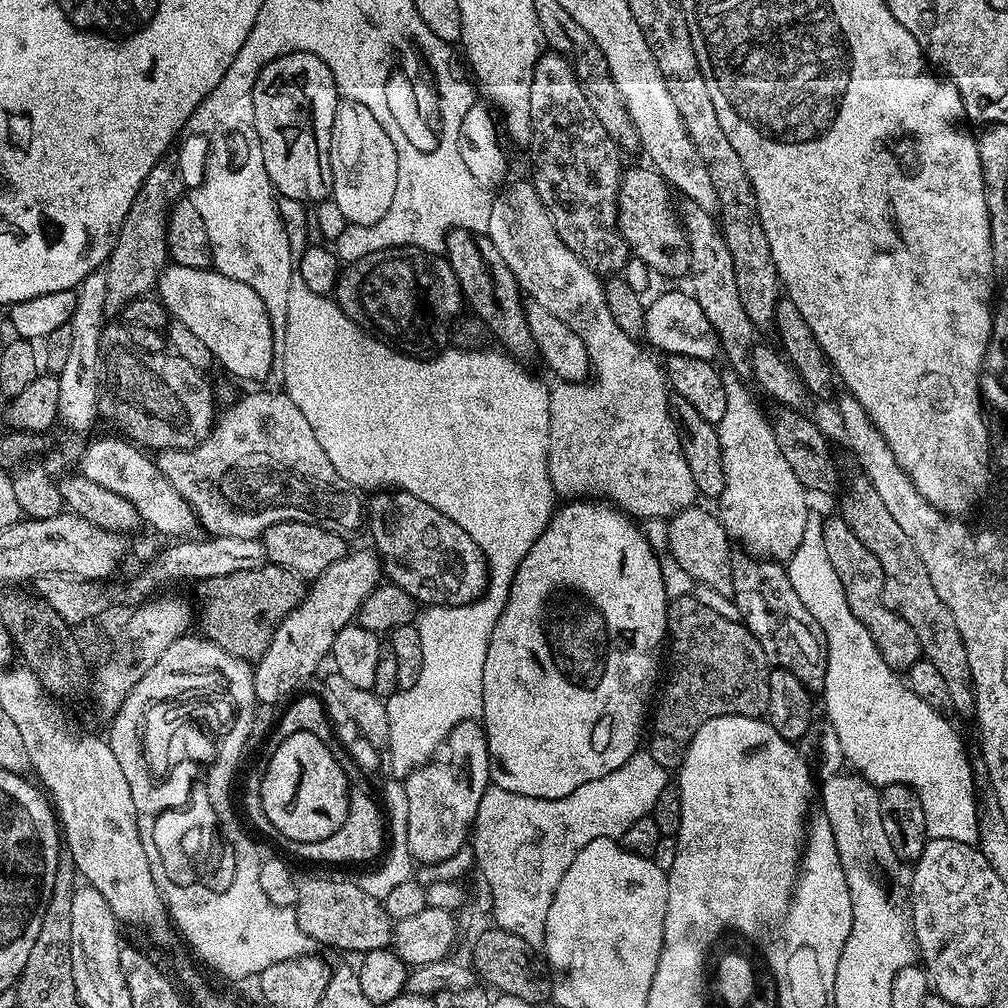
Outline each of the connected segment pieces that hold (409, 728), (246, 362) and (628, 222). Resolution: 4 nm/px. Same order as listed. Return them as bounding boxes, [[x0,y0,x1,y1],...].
[[282,278,554,778],[154,263,278,380],[617,167,690,278]]

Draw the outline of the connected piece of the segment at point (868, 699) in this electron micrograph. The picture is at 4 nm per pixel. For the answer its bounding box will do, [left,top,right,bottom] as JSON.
[786,514,979,844]

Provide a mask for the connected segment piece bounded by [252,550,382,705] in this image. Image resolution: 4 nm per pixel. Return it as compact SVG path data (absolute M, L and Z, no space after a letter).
M349 551L334 566L326 566L326 570L320 576L311 581L310 587L305 591L304 601L276 627L272 641L267 650L255 661L252 681L254 682L254 694L261 705L276 704L283 696L291 697L297 691L296 687L307 676L316 672L316 667L331 653L334 638L338 638L338 630L348 627L356 619L356 613L360 611L362 602L376 589L376 585L382 580L382 565L380 557L375 551L352 552Z

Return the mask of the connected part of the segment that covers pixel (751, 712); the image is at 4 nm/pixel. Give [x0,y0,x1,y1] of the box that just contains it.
[646,594,770,770]

